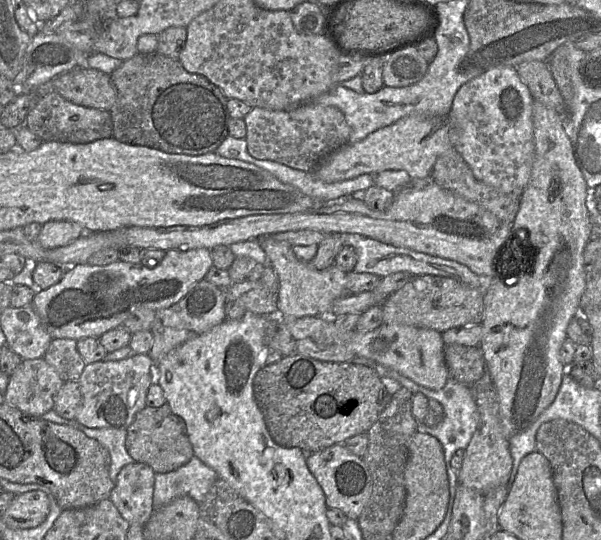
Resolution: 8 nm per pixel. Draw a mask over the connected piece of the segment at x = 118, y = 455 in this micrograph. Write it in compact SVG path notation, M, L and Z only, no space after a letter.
M53 410L41 416L42 419L56 424L74 427L82 431L86 436L99 442L109 453L110 456L110 479L115 483L120 470L134 461L125 447L126 430L118 428L87 428L81 425L76 419L67 420L60 417Z

